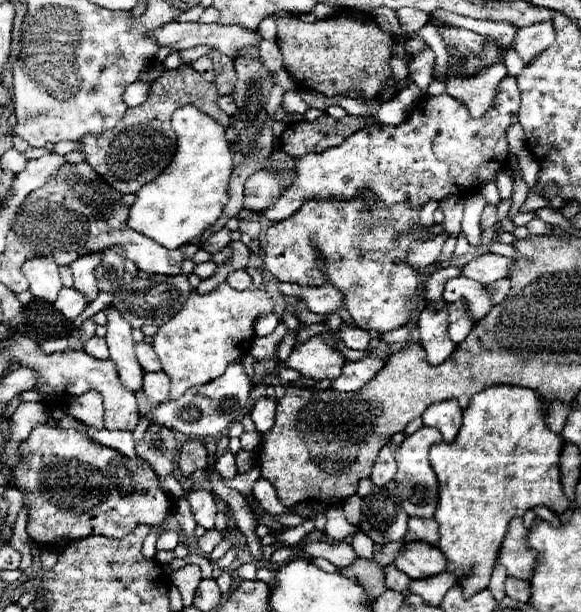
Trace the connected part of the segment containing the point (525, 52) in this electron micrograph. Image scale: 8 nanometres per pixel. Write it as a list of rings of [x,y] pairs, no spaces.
[[[553,22],[531,24],[525,28],[519,28],[515,38],[515,50],[521,54],[525,62],[531,62],[531,58],[541,54],[545,48],[549,48],[553,40],[555,40]]]

